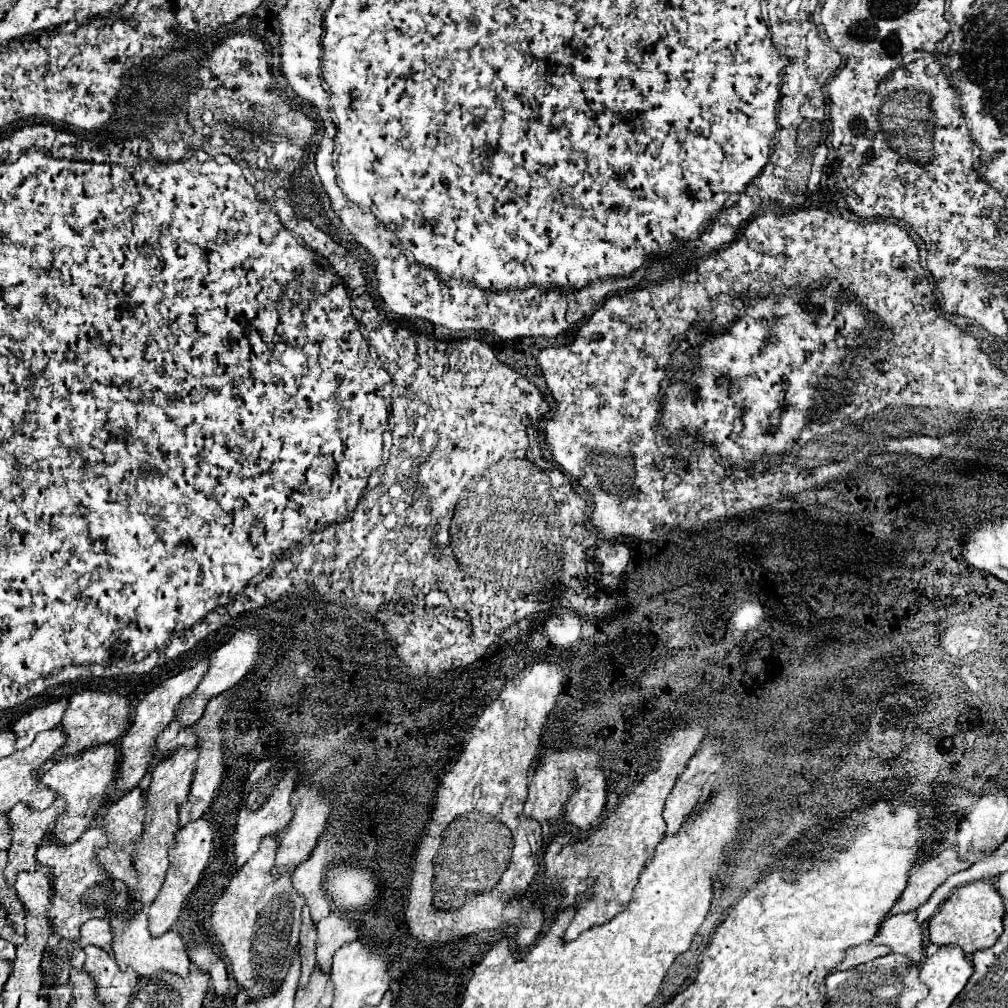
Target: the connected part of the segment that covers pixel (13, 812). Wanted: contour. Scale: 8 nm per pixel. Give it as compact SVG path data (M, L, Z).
M57 798L53 806L47 810L25 810L25 806L13 806L7 812L7 824L11 828L11 846L7 850L7 866L5 880L7 886L15 884L19 872L35 872L37 862L33 862L33 854L41 844L45 832L53 824L53 818L61 814L63 802Z

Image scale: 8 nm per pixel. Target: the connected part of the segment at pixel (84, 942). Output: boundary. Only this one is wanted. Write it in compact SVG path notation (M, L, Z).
M111 910L107 912L105 918L90 919L89 922L85 922L85 924L81 926L81 938L79 938L81 948L85 948L85 946L89 946L89 944L95 944L95 946L101 946L105 952L113 954L113 952L111 952L111 945L113 944L114 937L109 922Z

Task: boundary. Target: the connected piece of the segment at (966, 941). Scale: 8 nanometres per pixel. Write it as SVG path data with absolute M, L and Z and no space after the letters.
M969 882L967 886L961 886L953 890L953 894L943 902L941 910L929 920L929 940L937 946L955 944L959 946L967 956L971 956L977 950L991 948L999 936L1003 934L1003 898L997 894L991 882Z

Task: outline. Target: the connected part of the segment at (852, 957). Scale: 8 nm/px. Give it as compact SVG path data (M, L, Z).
M859 944L859 946L853 946L845 952L845 958L841 964L837 964L833 968L833 972L837 970L849 970L849 968L855 968L859 964L865 964L865 962L871 962L875 960L877 956L885 956L889 954L883 946L869 946L869 944Z

